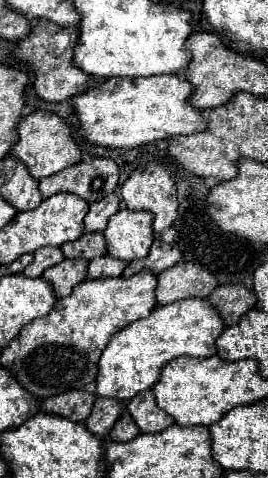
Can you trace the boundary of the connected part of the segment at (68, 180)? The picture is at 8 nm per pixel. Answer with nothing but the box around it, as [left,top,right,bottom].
[39,158,119,202]

